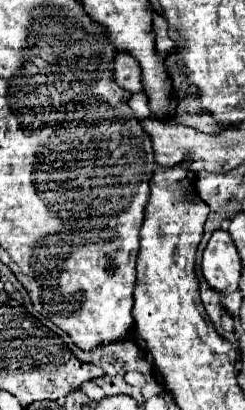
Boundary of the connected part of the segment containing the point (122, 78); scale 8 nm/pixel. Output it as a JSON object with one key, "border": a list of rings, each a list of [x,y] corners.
{"border":[[[117,53],[113,59],[113,79],[119,87],[131,91],[131,93],[139,93],[143,91],[141,85],[141,69],[139,63],[129,55],[129,53]]]}

